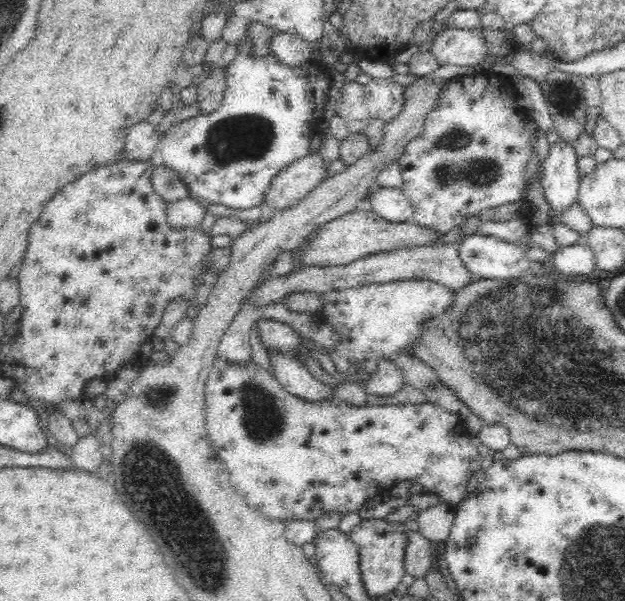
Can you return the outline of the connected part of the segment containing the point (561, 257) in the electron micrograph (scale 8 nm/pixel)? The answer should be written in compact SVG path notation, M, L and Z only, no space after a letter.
M585 242L568 246L560 246L555 251L552 266L556 273L570 280L581 275L590 275L596 267L595 254L589 249Z

